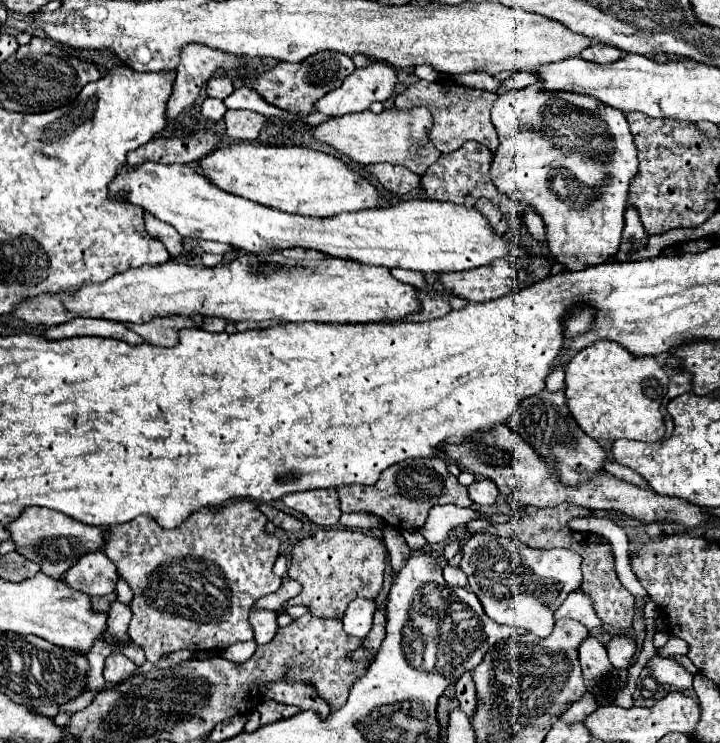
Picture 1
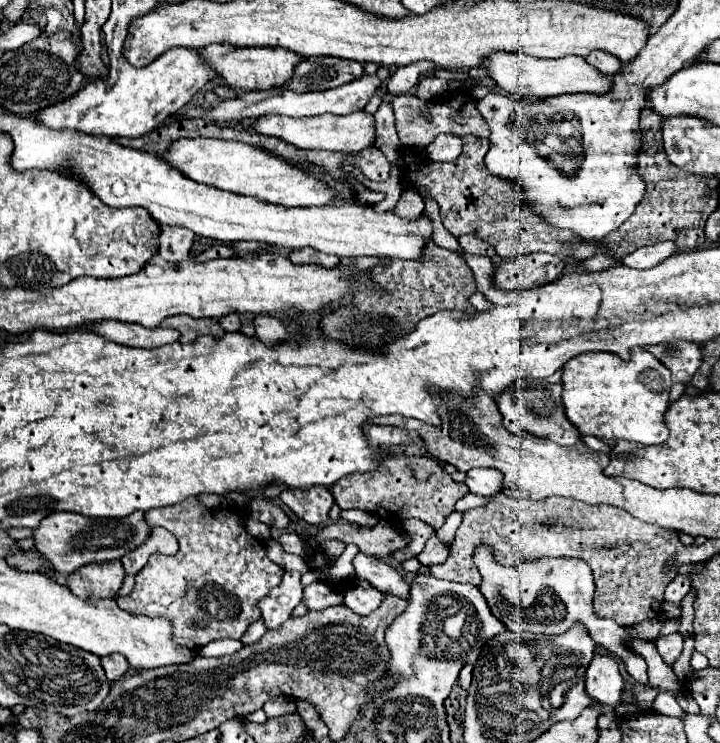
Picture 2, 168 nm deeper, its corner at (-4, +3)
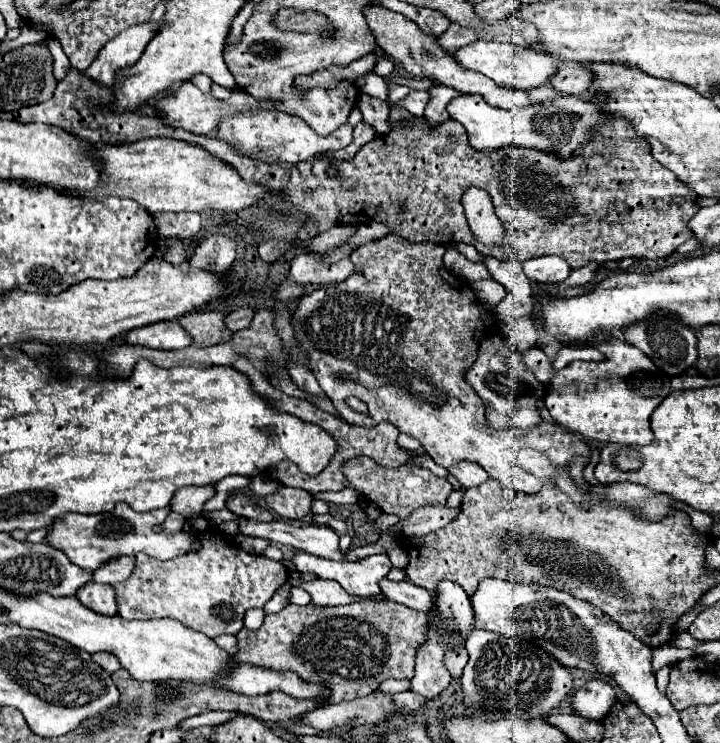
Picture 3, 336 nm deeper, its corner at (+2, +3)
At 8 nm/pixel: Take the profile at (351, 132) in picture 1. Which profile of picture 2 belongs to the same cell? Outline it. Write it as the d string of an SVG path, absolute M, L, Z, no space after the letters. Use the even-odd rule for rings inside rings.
M358 110L354 114L336 116L336 114L320 114L320 116L306 116L306 118L290 118L290 116L262 116L254 122L258 134L276 136L296 148L304 150L330 150L342 154L358 154L364 148L374 146L376 132L374 132L374 116L366 110Z

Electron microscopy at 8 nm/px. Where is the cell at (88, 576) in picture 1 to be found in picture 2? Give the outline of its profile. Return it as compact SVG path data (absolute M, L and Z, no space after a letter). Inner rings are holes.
M102 562L78 568L66 578L66 586L80 598L114 598L122 580L122 562Z

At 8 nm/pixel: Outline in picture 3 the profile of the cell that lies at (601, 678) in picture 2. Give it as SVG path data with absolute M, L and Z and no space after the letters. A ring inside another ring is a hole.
M590 680L586 686L570 696L570 708L574 710L574 714L596 722L600 722L608 714L614 702L614 690L602 680Z

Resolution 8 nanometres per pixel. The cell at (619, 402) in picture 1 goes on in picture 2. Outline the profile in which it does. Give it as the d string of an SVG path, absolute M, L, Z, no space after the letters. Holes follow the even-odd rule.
M632 348L630 351L630 360L628 360L628 362L622 360L618 354L610 354L610 352L584 352L584 354L578 354L578 356L574 356L572 360L566 362L566 366L564 366L564 374L562 374L562 386L564 386L562 402L564 402L564 408L566 408L566 414L568 414L568 420L570 420L570 422L572 422L582 434L596 436L596 438L600 438L600 440L620 440L620 438L624 438L624 440L632 440L632 442L640 442L640 444L662 444L662 442L668 438L670 430L668 430L668 426L666 426L666 422L664 422L664 412L666 412L666 408L668 408L668 392L670 392L670 388L672 388L670 370L668 370L658 358L654 358L648 350L635 349L639 348Z

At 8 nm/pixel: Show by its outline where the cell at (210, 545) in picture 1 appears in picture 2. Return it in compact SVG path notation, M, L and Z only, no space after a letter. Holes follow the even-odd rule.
M194 496L170 508L148 510L144 516L150 528L162 526L170 530L180 542L180 552L176 556L152 554L146 566L136 574L134 592L130 596L120 596L118 606L130 614L168 618L172 622L172 632L174 632L172 640L180 646L202 648L212 640L224 640L224 638L240 640L242 634L248 630L248 626L260 618L258 600L264 598L272 588L276 588L282 582L282 572L284 572L282 566L274 564L268 558L264 544L256 536L246 532L248 514L236 506L214 510L204 506L200 498Z

